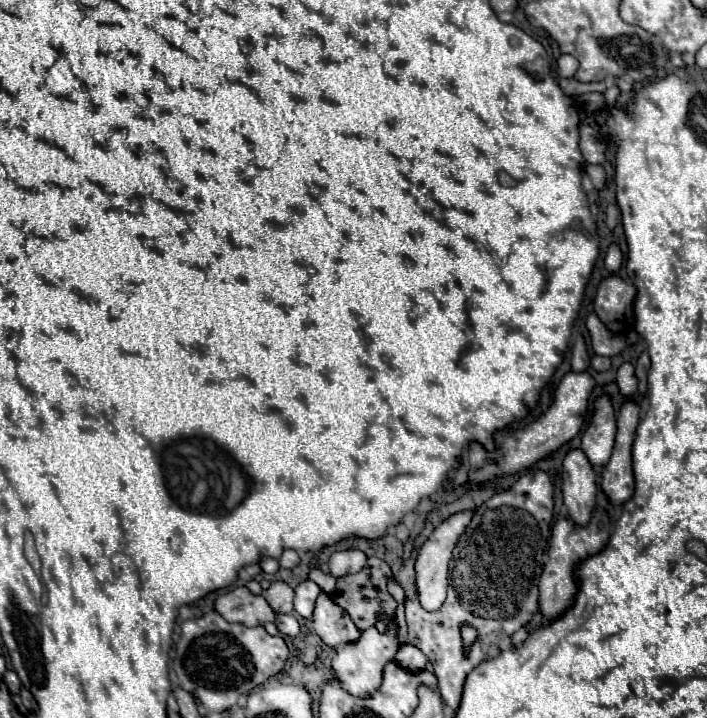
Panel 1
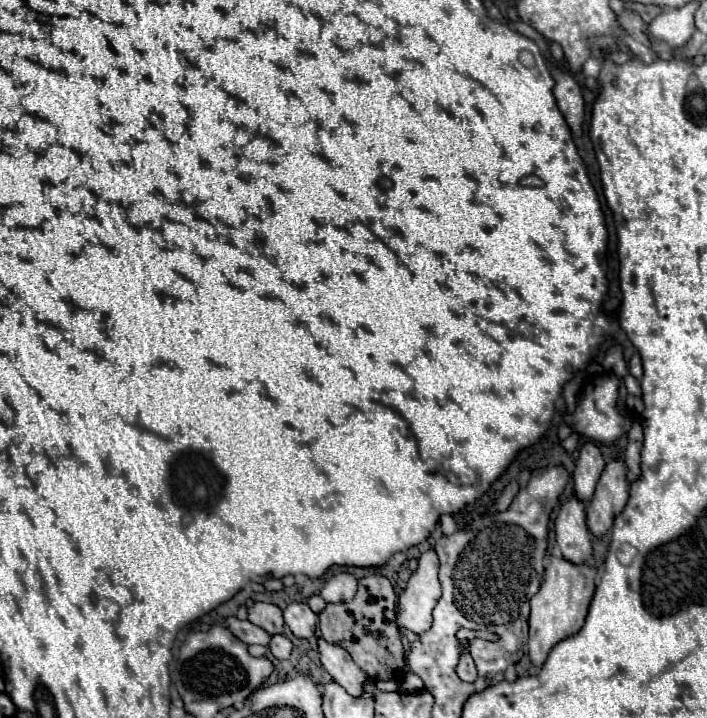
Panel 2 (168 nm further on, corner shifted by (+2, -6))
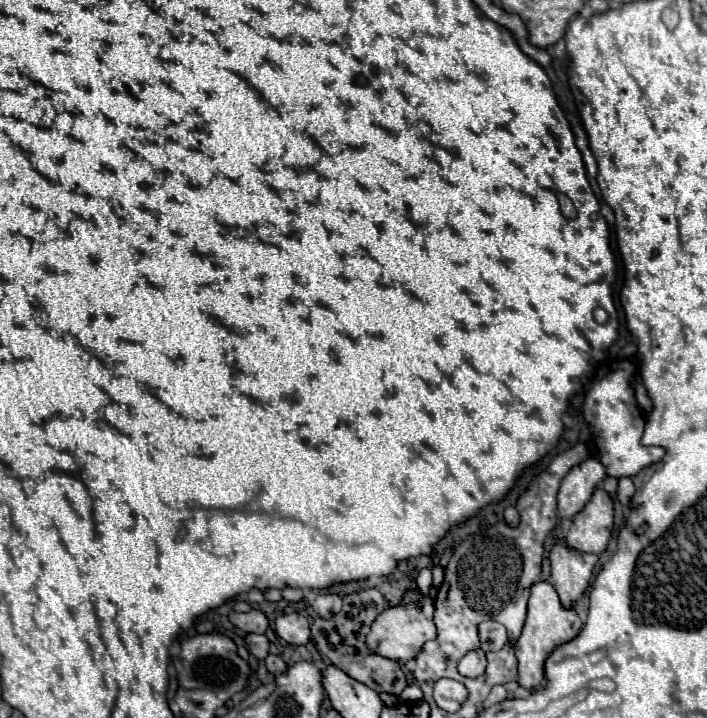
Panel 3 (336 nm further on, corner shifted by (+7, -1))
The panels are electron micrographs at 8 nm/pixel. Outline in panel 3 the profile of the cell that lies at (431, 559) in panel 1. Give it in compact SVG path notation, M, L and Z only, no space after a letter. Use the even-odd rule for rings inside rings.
M418 590L406 592L404 604L396 608L386 608L372 624L370 634L366 636L366 646L372 654L384 656L388 660L406 662L410 658L416 658L416 654L422 650L422 644L430 640L430 612L434 612L434 604L428 596L420 596ZM416 602L422 602L422 608L416 608Z

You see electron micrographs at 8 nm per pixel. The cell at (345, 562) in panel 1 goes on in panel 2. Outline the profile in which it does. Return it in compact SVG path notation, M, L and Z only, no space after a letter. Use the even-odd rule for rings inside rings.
M347 571L335 573L321 589L321 595L327 603L351 601L355 597L355 593L357 593L357 579L355 579L355 575L347 573Z

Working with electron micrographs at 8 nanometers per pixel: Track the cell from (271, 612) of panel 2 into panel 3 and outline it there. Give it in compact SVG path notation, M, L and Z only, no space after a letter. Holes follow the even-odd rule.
M250 610L248 614L230 614L230 622L246 634L264 634L268 628L268 618L260 610Z

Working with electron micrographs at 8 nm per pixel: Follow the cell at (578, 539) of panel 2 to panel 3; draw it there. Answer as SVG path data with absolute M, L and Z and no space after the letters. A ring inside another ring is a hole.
M556 544L552 548L550 582L554 584L564 608L572 608L582 598L590 584L596 562L598 562L596 554L578 554L566 548L566 544Z

